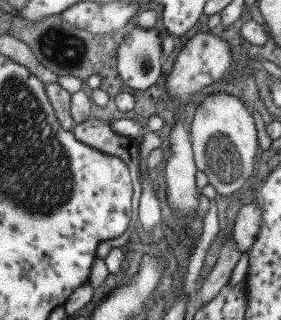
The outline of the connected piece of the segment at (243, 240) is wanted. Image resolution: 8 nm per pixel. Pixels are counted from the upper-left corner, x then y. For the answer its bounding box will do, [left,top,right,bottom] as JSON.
[230,202,262,252]

